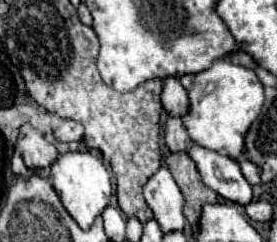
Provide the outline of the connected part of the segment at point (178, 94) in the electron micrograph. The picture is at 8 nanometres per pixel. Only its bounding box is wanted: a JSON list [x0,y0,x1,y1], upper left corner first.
[162,79,188,115]

